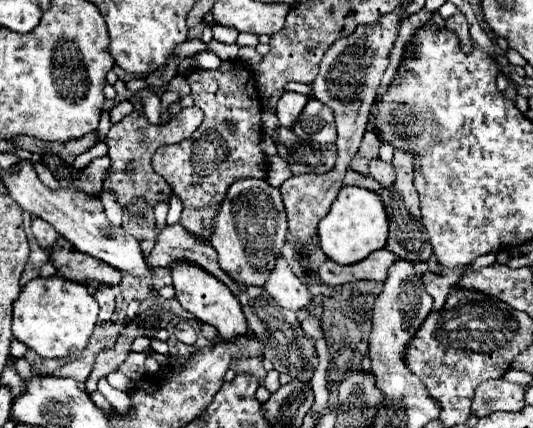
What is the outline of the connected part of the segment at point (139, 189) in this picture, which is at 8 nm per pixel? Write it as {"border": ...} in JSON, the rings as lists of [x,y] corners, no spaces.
{"border":[[[192,106],[192,108],[184,108],[174,120],[170,120],[168,124],[150,124],[144,112],[132,110],[126,118],[122,118],[118,124],[114,124],[106,136],[106,146],[108,146],[108,156],[110,156],[110,166],[106,170],[106,178],[102,182],[104,190],[112,190],[116,196],[116,202],[126,210],[128,204],[132,204],[132,200],[144,198],[148,200],[148,204],[152,204],[152,208],[158,202],[170,202],[172,190],[168,188],[166,180],[156,174],[150,166],[150,160],[154,156],[154,152],[164,146],[164,144],[176,144],[182,142],[186,138],[192,136],[192,132],[202,124],[202,112],[200,108]]]}

